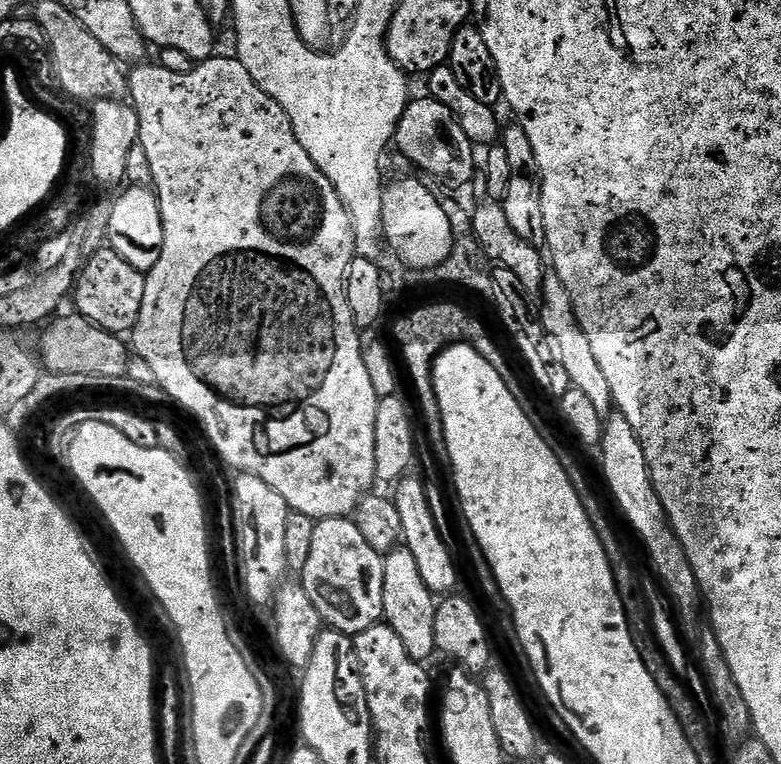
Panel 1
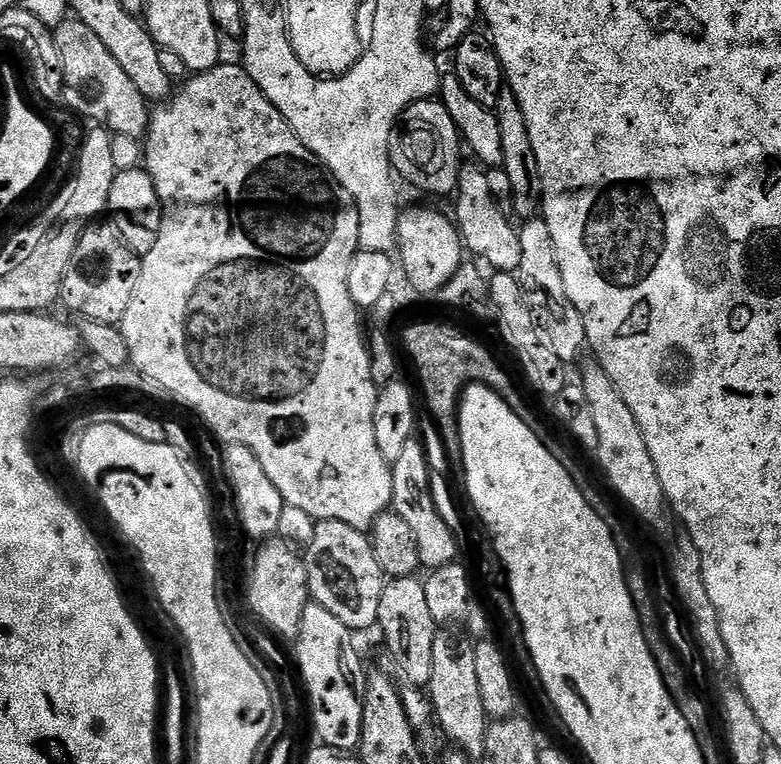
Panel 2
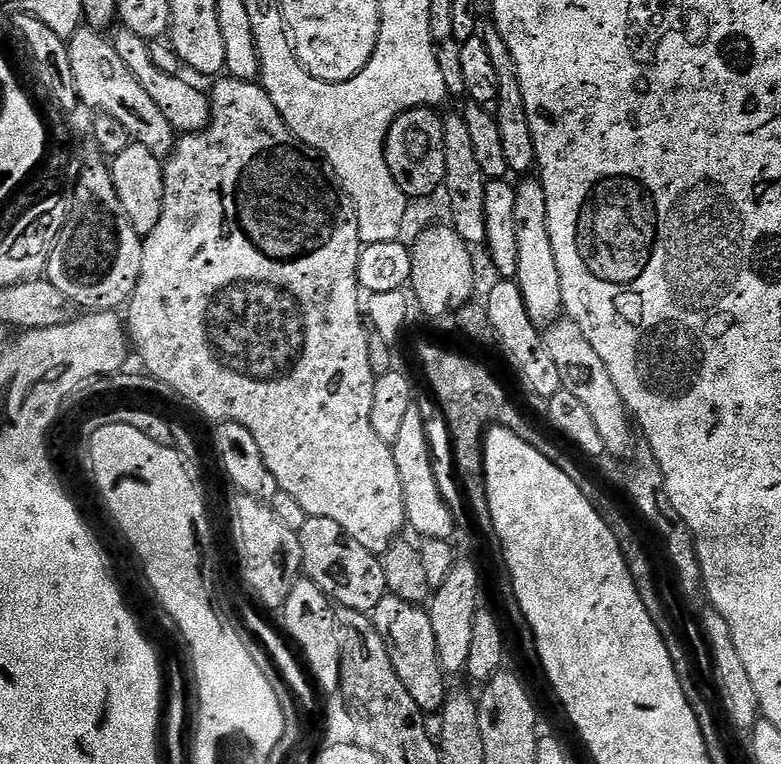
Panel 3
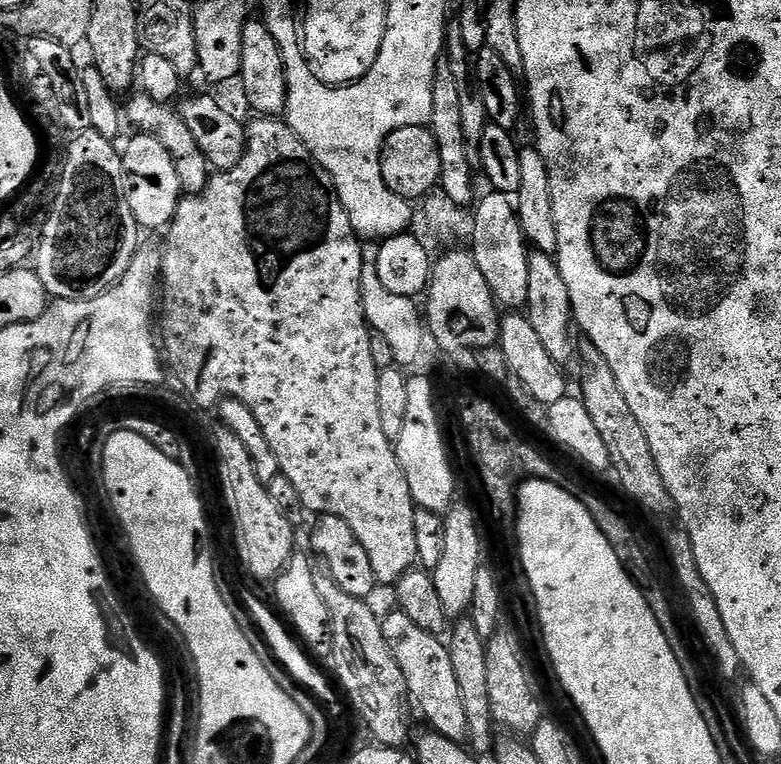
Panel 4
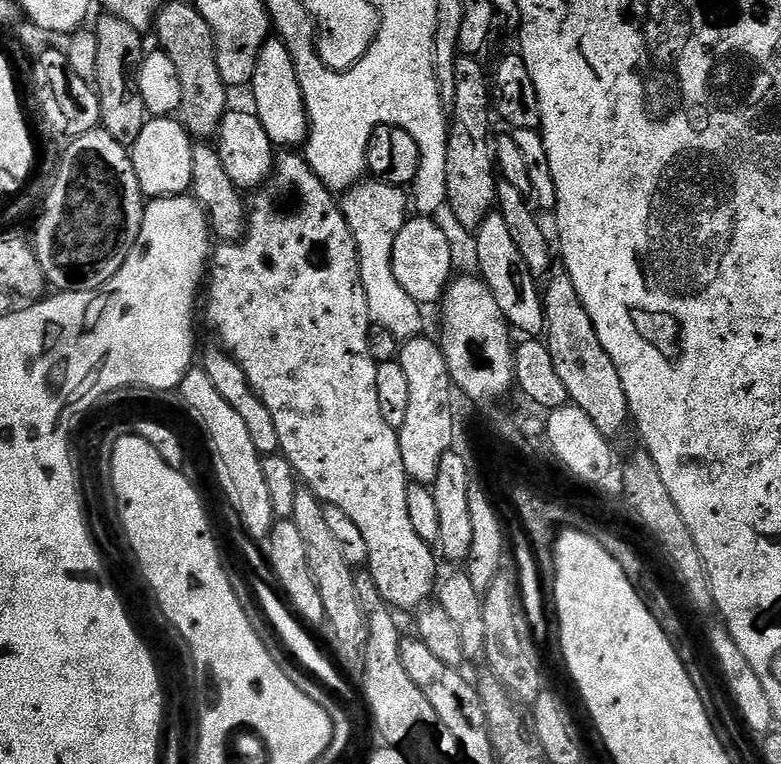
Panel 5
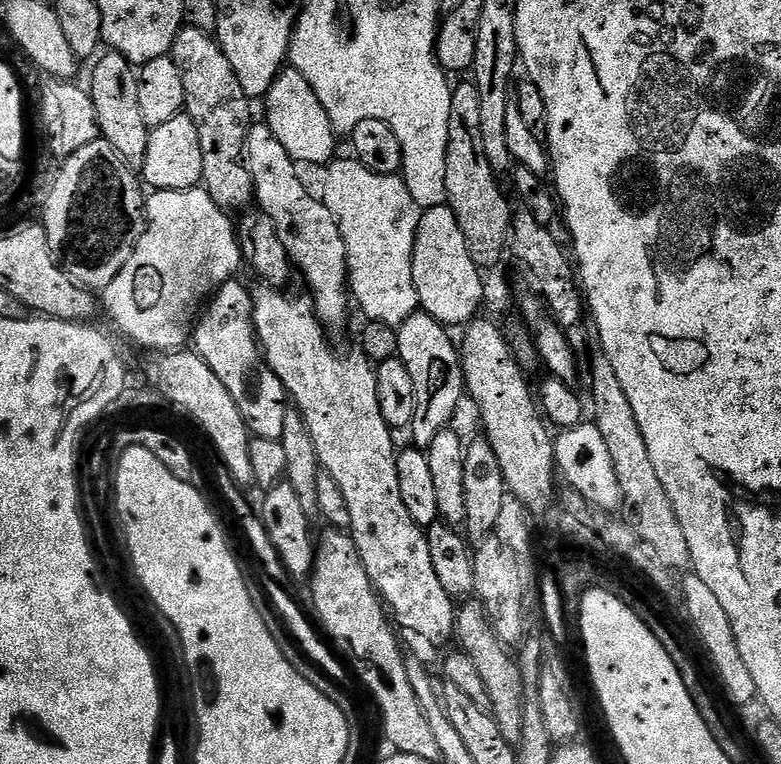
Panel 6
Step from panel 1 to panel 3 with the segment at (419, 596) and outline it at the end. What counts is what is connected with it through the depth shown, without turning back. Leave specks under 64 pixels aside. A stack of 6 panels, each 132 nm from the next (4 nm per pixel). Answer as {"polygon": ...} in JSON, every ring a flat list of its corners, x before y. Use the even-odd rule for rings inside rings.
{"polygon":[[389,594,378,602,370,615,378,634,382,634,386,642,386,654,390,654,390,662,394,662,394,670,398,678,402,678,402,686,406,686,410,698,414,698,425,713,439,713,450,689,444,685,446,677,438,662,438,642,434,642,434,626,430,626,428,612,421,605]]}

